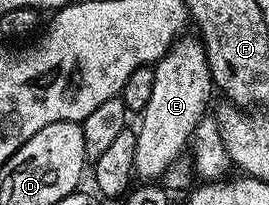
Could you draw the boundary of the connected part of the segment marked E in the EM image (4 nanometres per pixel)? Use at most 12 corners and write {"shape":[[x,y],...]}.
{"shape":[[171,43],[135,135],[135,172],[164,175],[204,121],[206,45]]}

